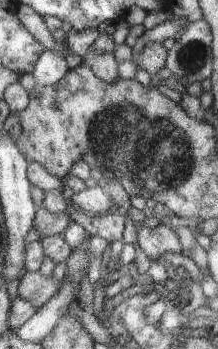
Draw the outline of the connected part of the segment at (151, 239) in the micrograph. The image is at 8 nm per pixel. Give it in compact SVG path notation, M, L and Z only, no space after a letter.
M155 222L154 228L140 227L137 231L137 243L150 260L156 260L164 253L182 254L182 244L178 234L168 225Z

